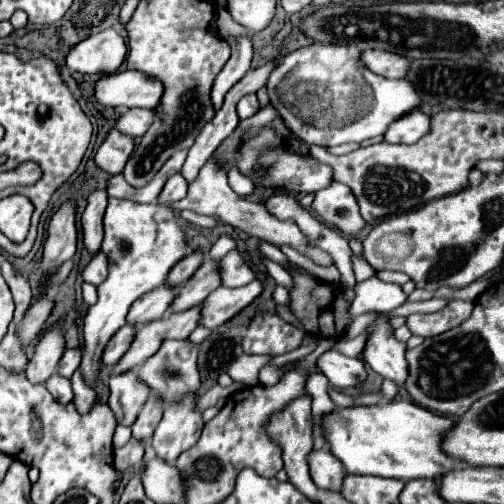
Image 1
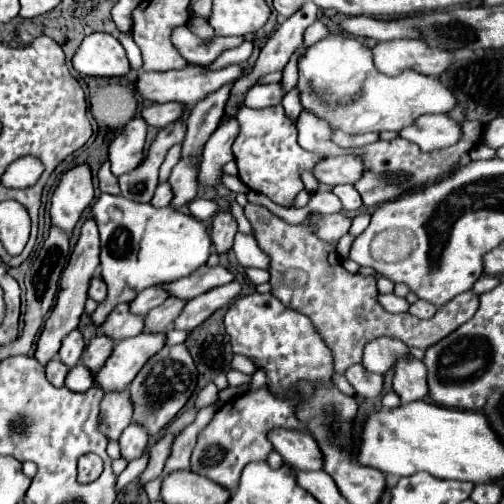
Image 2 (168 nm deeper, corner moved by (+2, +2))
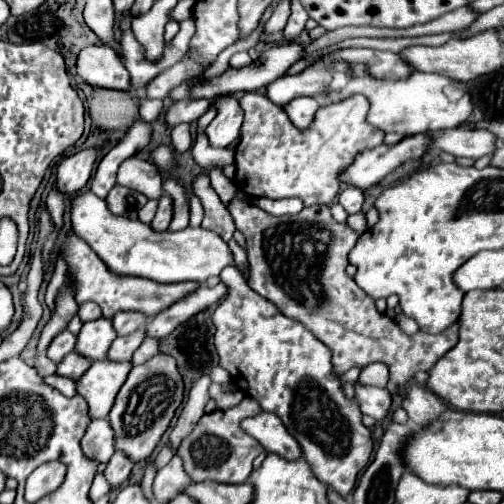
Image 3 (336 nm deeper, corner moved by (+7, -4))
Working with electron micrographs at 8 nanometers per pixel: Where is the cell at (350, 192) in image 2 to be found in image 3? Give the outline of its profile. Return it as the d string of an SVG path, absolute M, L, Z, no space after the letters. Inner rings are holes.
M343 188L337 196L337 202L347 210L347 214L357 214L363 204L363 192L359 188Z

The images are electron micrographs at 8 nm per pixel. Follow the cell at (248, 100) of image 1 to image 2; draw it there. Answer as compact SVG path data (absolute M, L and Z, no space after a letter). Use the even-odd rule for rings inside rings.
M266 84L266 86L252 86L244 98L244 104L248 108L268 108L276 106L284 98L282 84Z

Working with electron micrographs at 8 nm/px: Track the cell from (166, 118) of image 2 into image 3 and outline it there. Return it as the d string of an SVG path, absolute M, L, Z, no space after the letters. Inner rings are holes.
M185 98L179 102L173 102L169 108L165 108L165 124L167 126L177 126L185 122L195 122L201 118L209 108L209 100L193 100Z

